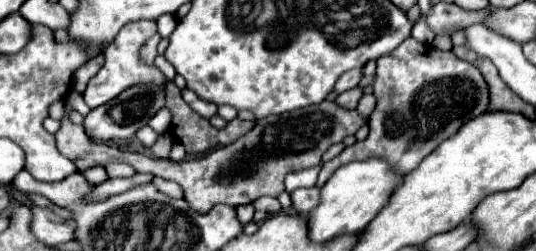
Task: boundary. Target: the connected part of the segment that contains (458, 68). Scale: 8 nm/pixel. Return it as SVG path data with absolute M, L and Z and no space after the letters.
M408 37L390 57L378 61L372 89L376 109L368 117L368 139L346 147L338 157L324 163L316 183L318 187L322 187L338 167L352 161L364 161L364 157L386 157L398 173L410 173L444 139L454 135L462 123L482 115L490 103L488 83L478 67L458 59L452 51L438 51L412 37Z

